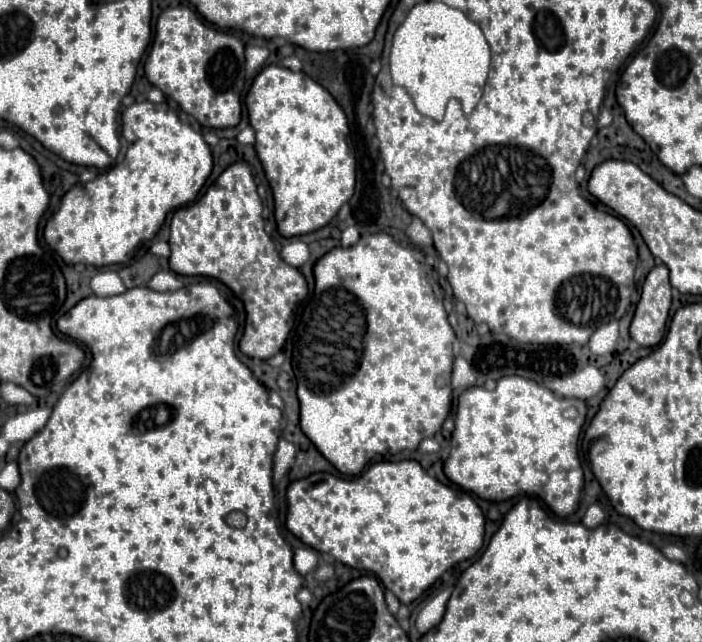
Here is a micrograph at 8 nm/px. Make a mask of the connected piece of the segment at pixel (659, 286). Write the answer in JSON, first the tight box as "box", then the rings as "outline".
{"box":[630,265,672,347],"outline":[[[656,265],[642,285],[642,295],[630,323],[630,337],[642,347],[654,347],[664,339],[672,303],[672,287],[666,265]]]}

